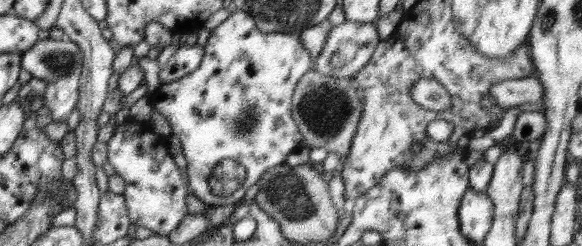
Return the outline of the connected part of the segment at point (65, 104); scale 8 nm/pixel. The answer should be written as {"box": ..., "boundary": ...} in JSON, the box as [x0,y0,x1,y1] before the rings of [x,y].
{"box":[22,39,83,122],"boundary":[[[39,39],[28,51],[22,53],[22,69],[32,77],[46,81],[47,87],[43,94],[42,114],[46,121],[60,122],[76,108],[80,97],[79,80],[81,76],[83,54],[80,47],[70,39],[61,40]]]}

